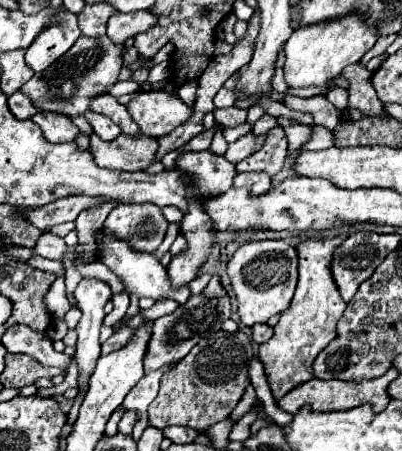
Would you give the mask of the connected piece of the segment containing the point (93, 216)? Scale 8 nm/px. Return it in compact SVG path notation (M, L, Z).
M105 202L101 206L87 208L87 210L83 210L77 216L75 224L77 224L77 234L79 234L79 244L83 246L83 254L85 254L85 260L87 262L93 262L95 260L95 238L93 238L93 232L103 226L107 214L115 206L117 206L117 202Z

